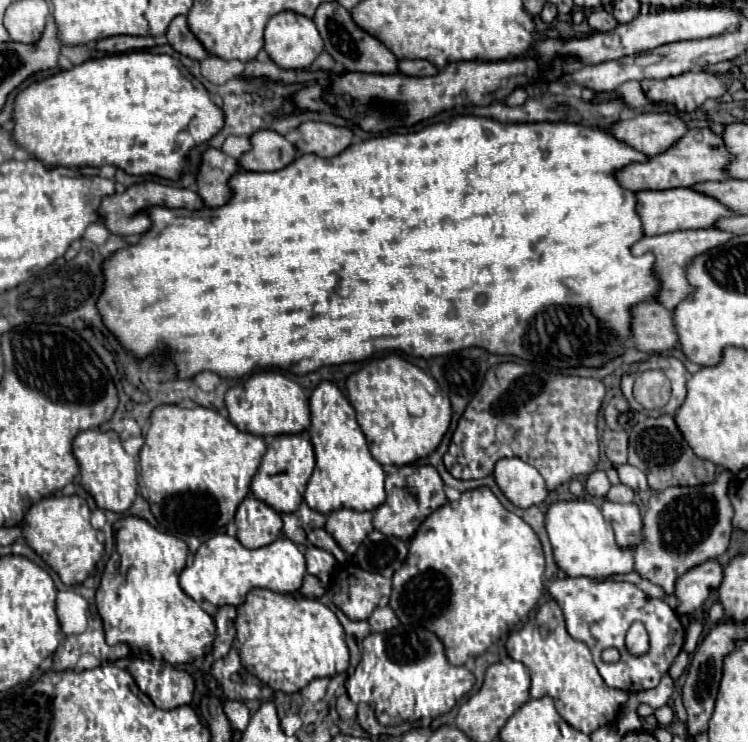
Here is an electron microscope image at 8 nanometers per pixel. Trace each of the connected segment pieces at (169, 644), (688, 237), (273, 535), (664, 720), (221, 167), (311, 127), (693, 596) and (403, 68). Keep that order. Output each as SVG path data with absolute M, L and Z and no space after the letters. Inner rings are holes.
M122 518L114 524L116 528L116 548L120 554L120 562L116 568L108 568L102 574L100 586L96 590L96 606L104 622L106 630L106 642L112 644L128 644L138 646L140 650L148 652L152 658L168 662L172 666L188 664L196 658L202 658L210 652L216 624L214 618L208 616L198 602L194 602L178 584L178 576L184 570L188 546L180 538L174 538L170 534L162 534L156 528L152 528L142 518Z
M718 228L678 230L678 232L658 234L658 236L644 236L644 238L640 238L640 242L636 242L632 246L632 252L652 252L656 256L654 270L656 270L656 278L660 278L660 294L656 294L656 302L662 304L664 308L672 310L678 302L682 302L688 294L692 294L692 286L686 280L686 270L684 270L686 264L694 256L698 256L698 254L702 254L702 252L714 248L714 246L720 246L730 238L732 238L730 232L724 232L724 230L718 230Z
M248 496L236 510L234 518L238 526L238 540L246 548L262 548L274 542L282 530L280 514L266 502Z
M662 706L662 708L658 708L654 712L654 718L658 720L660 726L668 726L672 722L672 718L674 718L674 710L670 706Z
M208 148L202 154L202 164L196 174L196 186L198 194L208 208L218 208L228 202L230 188L228 180L236 174L238 160L230 158L222 150Z
M302 122L298 126L302 138L294 144L298 154L316 154L320 158L338 156L350 146L352 132L348 128L332 126L326 122Z
M708 560L688 570L676 580L674 596L678 600L678 614L692 614L722 582L722 566L716 560Z
M400 60L400 72L408 76L432 76L438 68L428 60Z

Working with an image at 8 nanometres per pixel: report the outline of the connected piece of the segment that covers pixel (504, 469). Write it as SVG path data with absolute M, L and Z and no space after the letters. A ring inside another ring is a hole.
M500 458L494 468L494 480L504 496L518 508L530 508L548 498L540 472L520 458Z

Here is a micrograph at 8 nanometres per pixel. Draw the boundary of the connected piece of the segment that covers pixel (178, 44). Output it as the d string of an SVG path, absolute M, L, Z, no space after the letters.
M176 16L170 22L170 26L166 30L166 40L176 52L180 52L184 56L190 56L194 60L204 60L204 58L210 56L204 50L204 46L196 40L196 36L190 32L190 28L186 24L186 16Z

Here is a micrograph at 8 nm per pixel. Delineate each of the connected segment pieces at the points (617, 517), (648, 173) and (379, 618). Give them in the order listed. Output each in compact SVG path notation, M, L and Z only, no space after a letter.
M606 500L602 506L604 520L614 528L616 542L622 550L626 548L636 548L638 544L644 542L642 536L642 512L638 504L616 504Z
M694 128L676 142L676 146L670 146L664 150L664 154L650 156L648 162L632 162L620 170L616 170L614 178L620 182L620 186L638 192L638 190L668 190L668 188L690 188L698 182L706 180L726 180L726 164L732 160L732 154L724 148L722 136L714 134L708 128Z
M384 606L384 608L376 608L372 612L372 616L368 618L368 624L370 624L372 632L388 632L388 630L396 628L400 622L398 622L396 614L392 612L392 608Z

